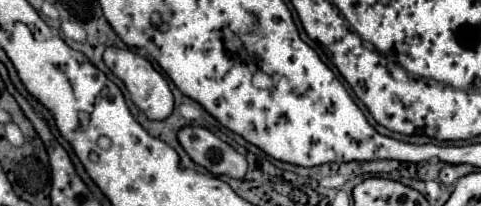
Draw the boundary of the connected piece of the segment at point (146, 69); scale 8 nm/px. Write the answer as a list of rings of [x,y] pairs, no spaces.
[[[107,47],[105,53],[103,53],[103,61],[105,61],[105,65],[111,69],[111,73],[117,75],[117,77],[125,83],[125,87],[127,87],[127,91],[129,91],[129,95],[131,95],[131,101],[133,101],[149,119],[161,121],[161,119],[167,119],[167,117],[173,113],[173,93],[171,93],[171,89],[169,89],[169,83],[165,81],[165,77],[163,77],[159,71],[155,71],[155,67],[153,67],[147,59],[135,55],[135,53],[129,51],[129,49]]]

